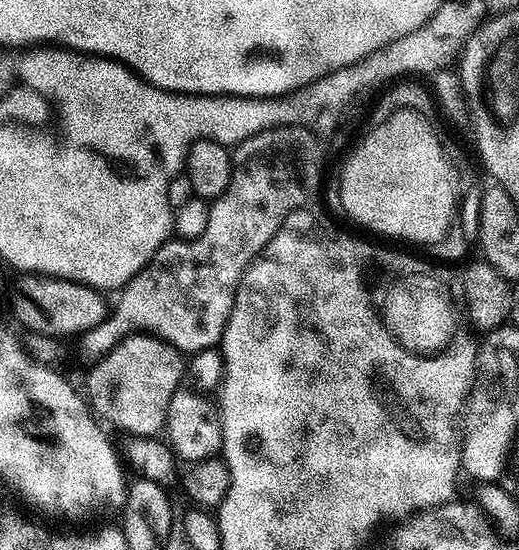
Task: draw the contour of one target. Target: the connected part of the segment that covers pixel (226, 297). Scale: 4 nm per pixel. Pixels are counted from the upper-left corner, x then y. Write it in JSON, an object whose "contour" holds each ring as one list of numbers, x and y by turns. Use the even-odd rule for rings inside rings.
{"contour":[[269,127,266,131,261,131,257,135,251,136,247,141,243,141,232,148,233,172,231,173,231,181,223,194,221,194,218,199,212,200,209,208,209,216,207,217,207,229,194,239,170,238,169,242,164,243,164,245,153,254,149,264,139,273,135,273,135,277,131,277,131,281,127,281,124,287,120,288,119,294,116,296,116,298,118,297,117,304,115,304,114,307,112,304,111,313,106,314,105,320,99,325,95,325,90,331,84,332,84,334,80,336,79,342,81,342,81,351,89,358,89,361,102,359,103,356,115,349,115,347,129,335,140,335,142,333,162,339,163,342,169,343,174,349,182,353,196,353,198,351,207,351,216,348,218,344,220,344,223,333,225,332,225,326,227,325,229,314,231,313,233,302,235,301,235,293,237,292,237,287,241,283,243,273,250,267,254,259,261,254,261,250,271,241,271,237,275,237,279,225,283,225,283,221,287,216,293,211,302,210,302,208,308,204,305,202,320,189,321,158,325,155,324,149,321,148,321,143,322,140,319,136,309,130,308,127]]}

